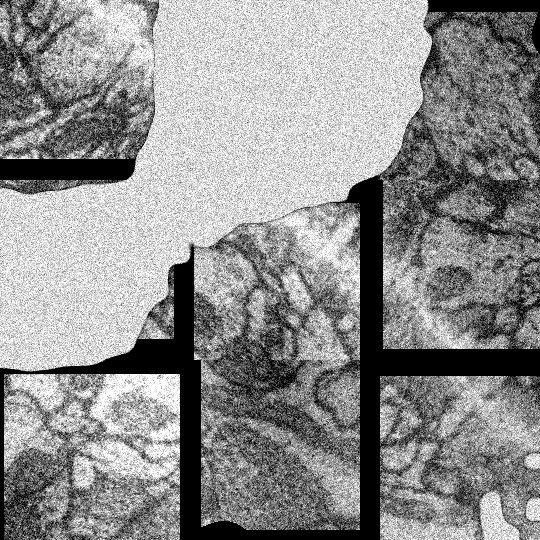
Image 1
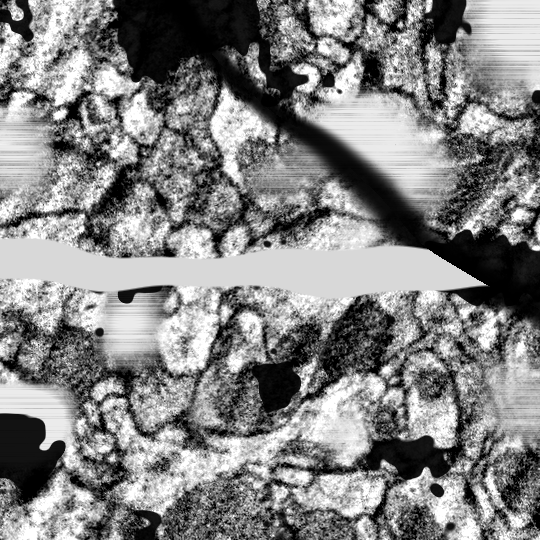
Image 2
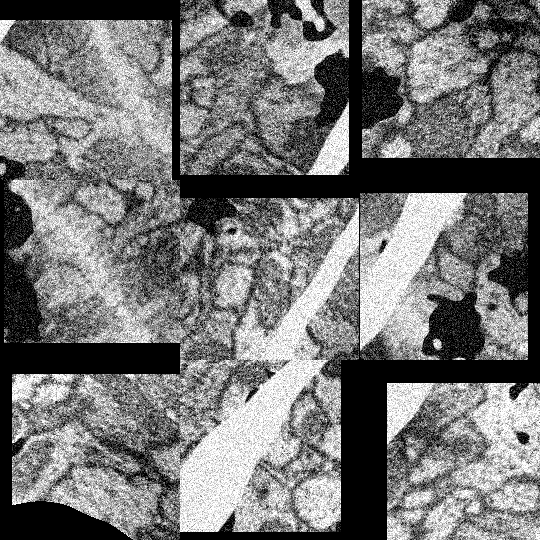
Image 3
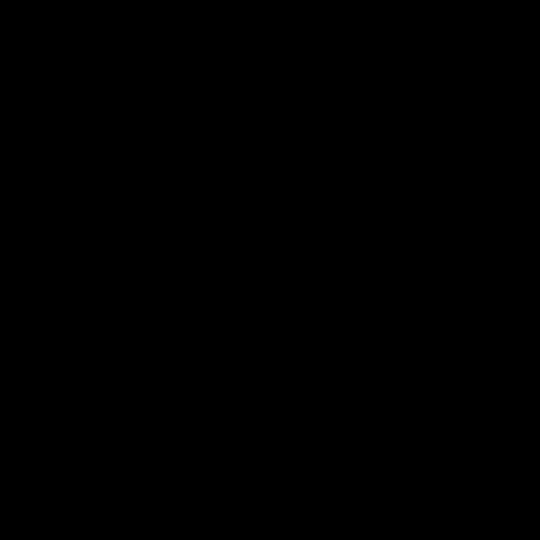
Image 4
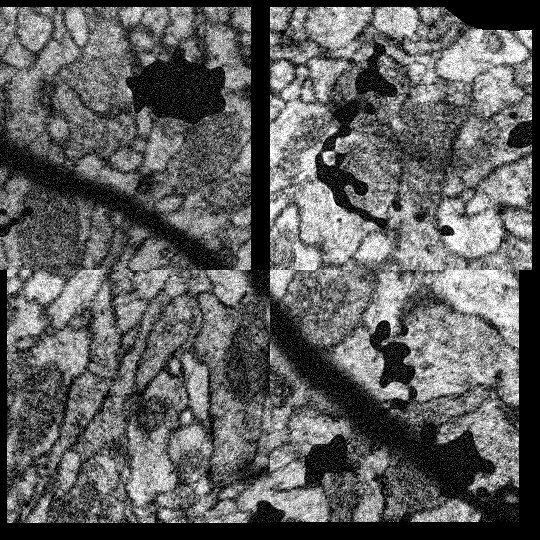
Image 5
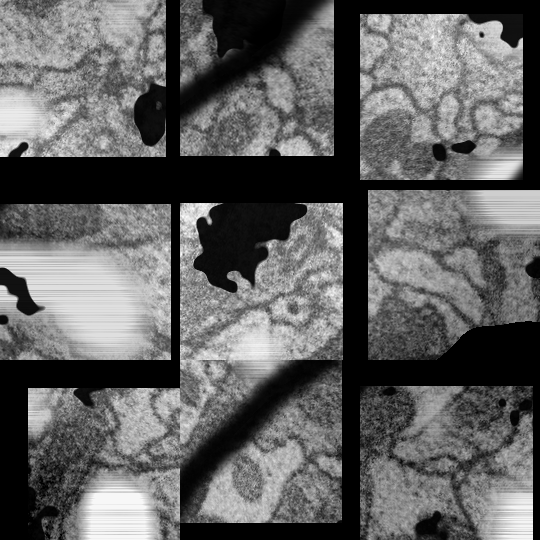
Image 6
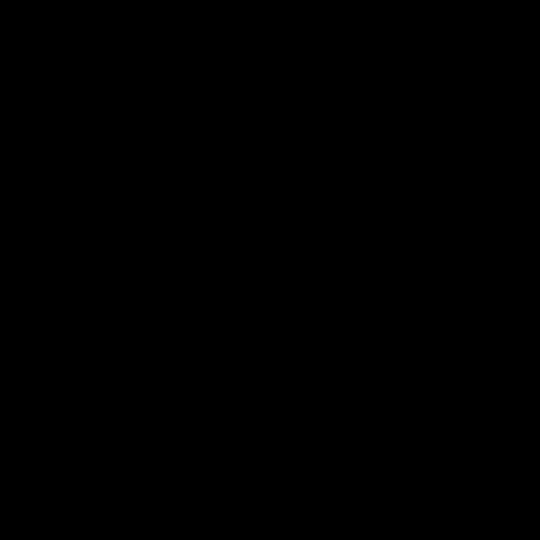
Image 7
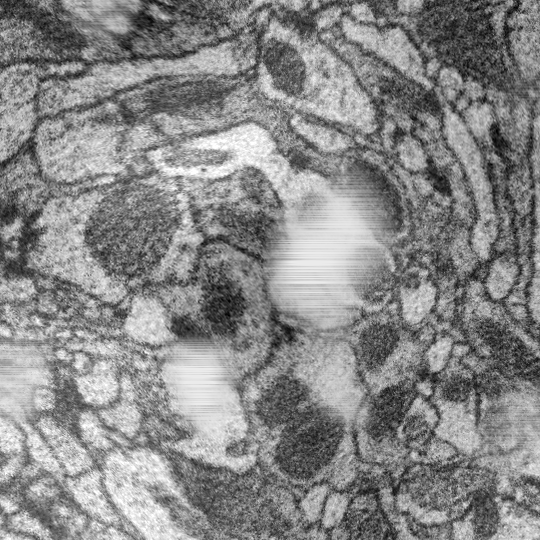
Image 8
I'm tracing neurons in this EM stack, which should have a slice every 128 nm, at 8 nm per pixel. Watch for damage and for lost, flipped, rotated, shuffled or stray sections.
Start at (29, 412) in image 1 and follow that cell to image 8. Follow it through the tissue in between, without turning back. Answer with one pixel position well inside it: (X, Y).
(497, 539)

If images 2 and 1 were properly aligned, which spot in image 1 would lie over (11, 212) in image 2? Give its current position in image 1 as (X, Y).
(502, 230)

